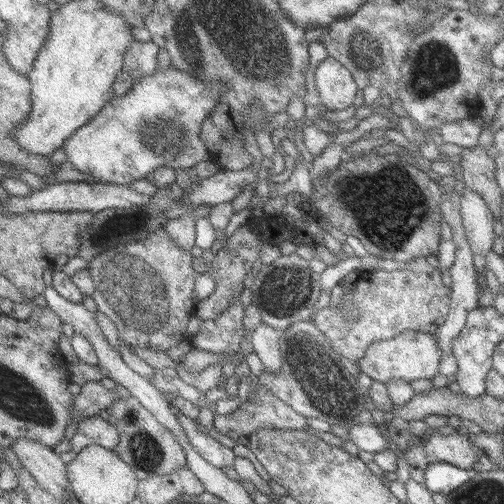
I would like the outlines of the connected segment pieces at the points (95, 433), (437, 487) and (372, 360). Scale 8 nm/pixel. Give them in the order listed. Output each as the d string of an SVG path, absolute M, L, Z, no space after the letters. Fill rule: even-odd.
M85 417L78 423L76 433L69 440L74 452L80 452L90 445L98 445L113 450L118 444L119 432L102 417Z
M436 462L425 470L423 483L428 490L448 495L455 488L469 482L472 473L453 464Z
M404 331L388 340L374 342L358 361L362 373L370 376L372 381L387 383L400 379L406 382L418 379L433 379L439 375L439 363L443 354L438 349L436 337L430 333Z

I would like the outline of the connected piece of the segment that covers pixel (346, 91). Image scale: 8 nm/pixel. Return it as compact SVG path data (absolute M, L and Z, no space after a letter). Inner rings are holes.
M327 57L318 64L314 74L322 106L339 111L353 105L359 88L350 71L341 62Z

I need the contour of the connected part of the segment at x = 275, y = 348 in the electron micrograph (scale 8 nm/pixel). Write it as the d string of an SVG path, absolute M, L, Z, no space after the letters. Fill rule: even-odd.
M261 322L250 333L252 353L258 356L266 372L276 374L282 368L282 352L279 346L280 331Z

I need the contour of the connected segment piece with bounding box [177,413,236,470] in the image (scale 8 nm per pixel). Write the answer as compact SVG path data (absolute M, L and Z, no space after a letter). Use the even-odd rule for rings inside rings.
M180 413L178 422L184 431L188 444L198 453L206 462L212 466L222 469L234 462L236 455L232 448L228 448L216 441L211 435L202 432L198 427L199 422Z

